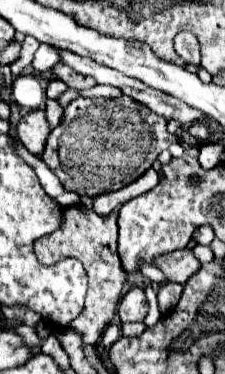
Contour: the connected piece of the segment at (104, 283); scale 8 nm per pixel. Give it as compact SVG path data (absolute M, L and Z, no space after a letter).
M83 204L69 206L63 210L63 228L59 228L47 238L40 238L33 246L38 260L47 266L67 256L83 262L83 268L89 278L89 288L83 312L75 322L71 322L71 328L81 330L85 344L99 342L111 318L115 316L119 294L123 292L123 286L127 282L127 274L121 268L121 260L117 254L117 210L119 208L115 208L115 212L111 212L109 216L99 216L93 212L93 208L87 208Z

